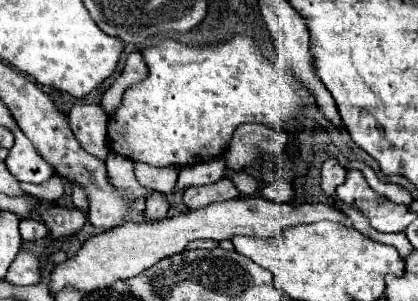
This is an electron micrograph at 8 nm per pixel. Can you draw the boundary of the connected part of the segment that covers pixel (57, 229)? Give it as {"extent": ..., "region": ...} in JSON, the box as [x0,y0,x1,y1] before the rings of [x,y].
{"extent":[40,206,86,238],"region":[[[52,206],[48,210],[42,208],[40,214],[42,214],[44,224],[48,226],[52,238],[60,238],[60,236],[72,234],[72,232],[78,232],[86,222],[86,212],[82,212],[78,208],[68,210],[68,208]]]}

